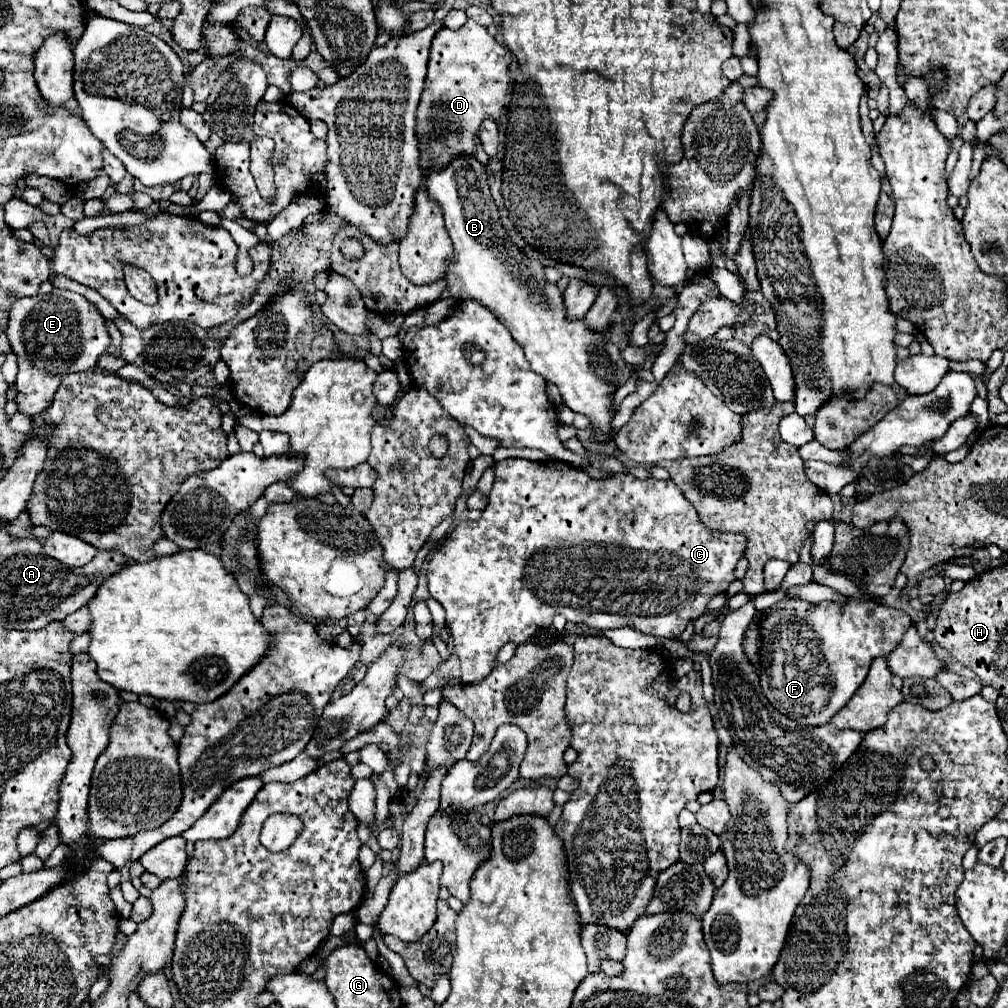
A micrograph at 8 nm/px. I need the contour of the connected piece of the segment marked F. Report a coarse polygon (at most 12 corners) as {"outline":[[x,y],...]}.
{"outline":[[882,604],[762,612],[762,676],[784,716],[822,726],[912,624]]}

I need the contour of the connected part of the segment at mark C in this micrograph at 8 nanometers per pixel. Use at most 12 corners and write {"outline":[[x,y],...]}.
{"outline":[[496,462],[428,568],[462,666],[556,614],[676,638],[734,580],[672,480]]}

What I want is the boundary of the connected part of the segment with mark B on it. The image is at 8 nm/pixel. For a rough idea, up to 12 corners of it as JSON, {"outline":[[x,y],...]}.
{"outline":[[486,168],[426,170],[454,256],[446,290],[486,306],[532,370],[610,438],[630,378],[610,334],[564,318],[508,240]]}

